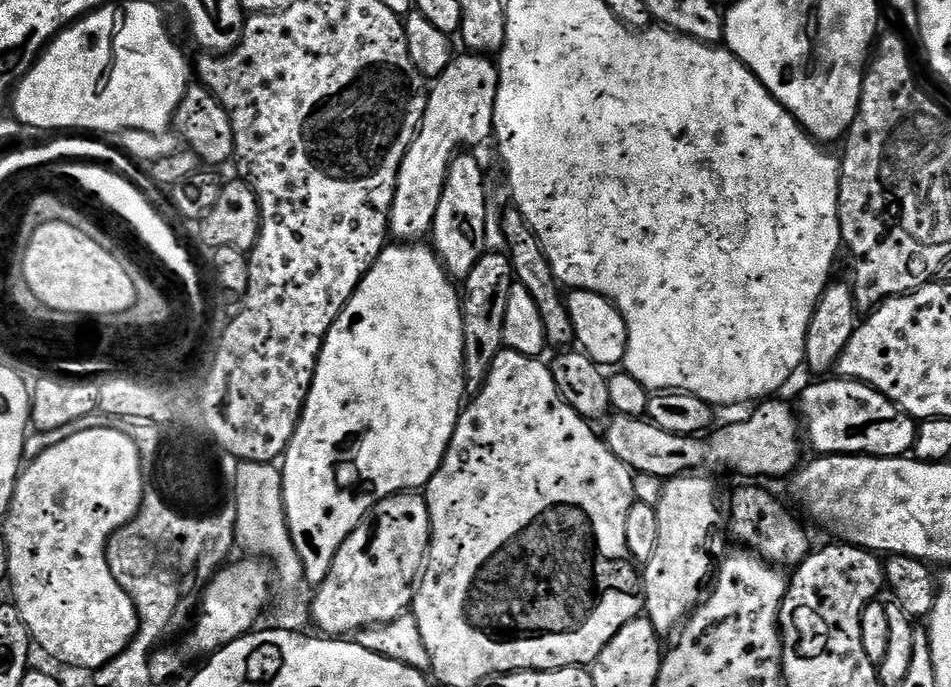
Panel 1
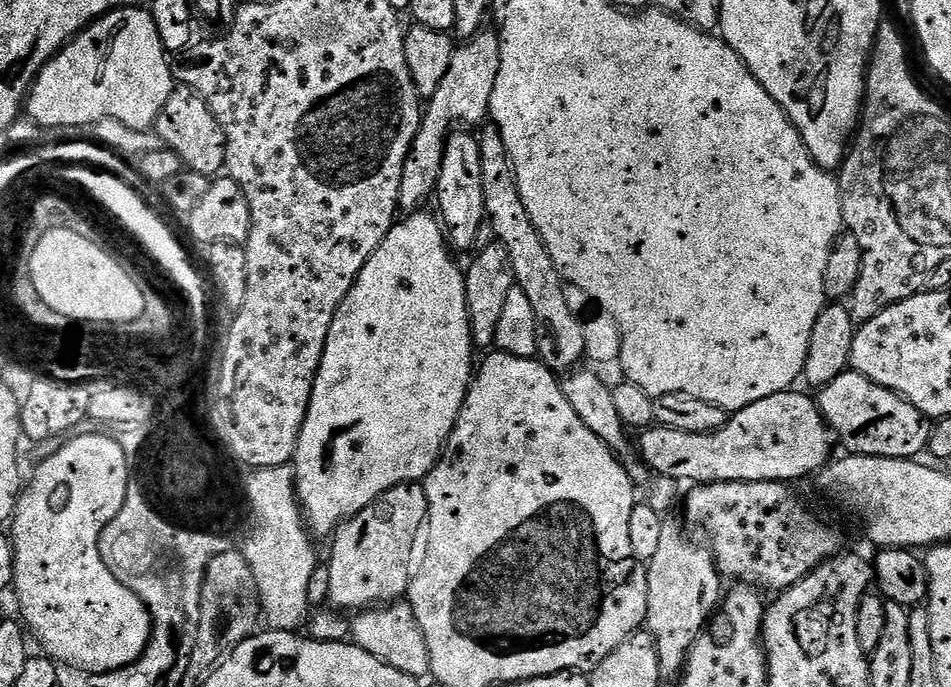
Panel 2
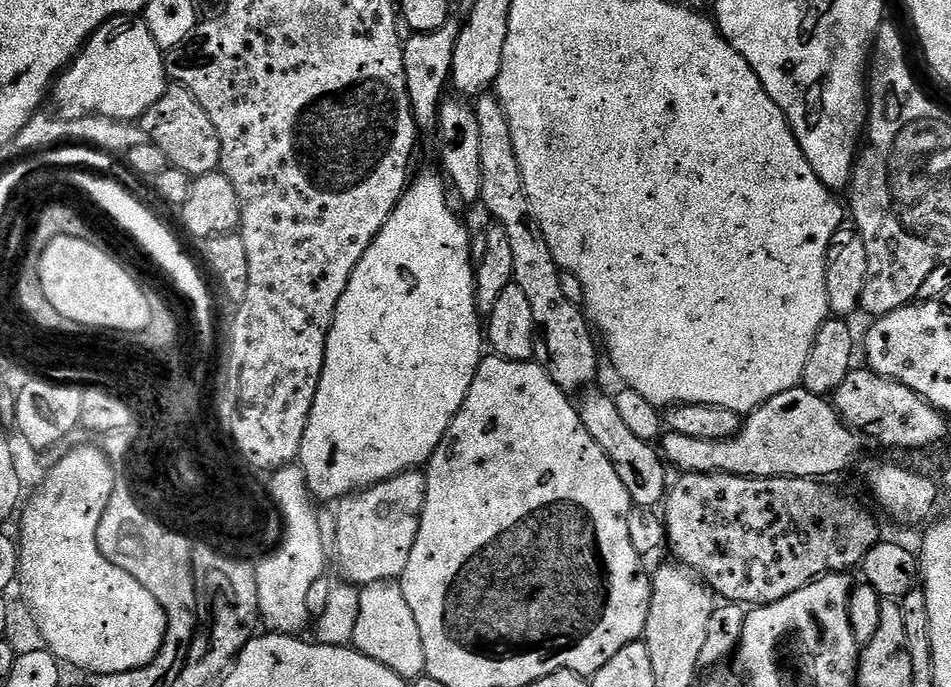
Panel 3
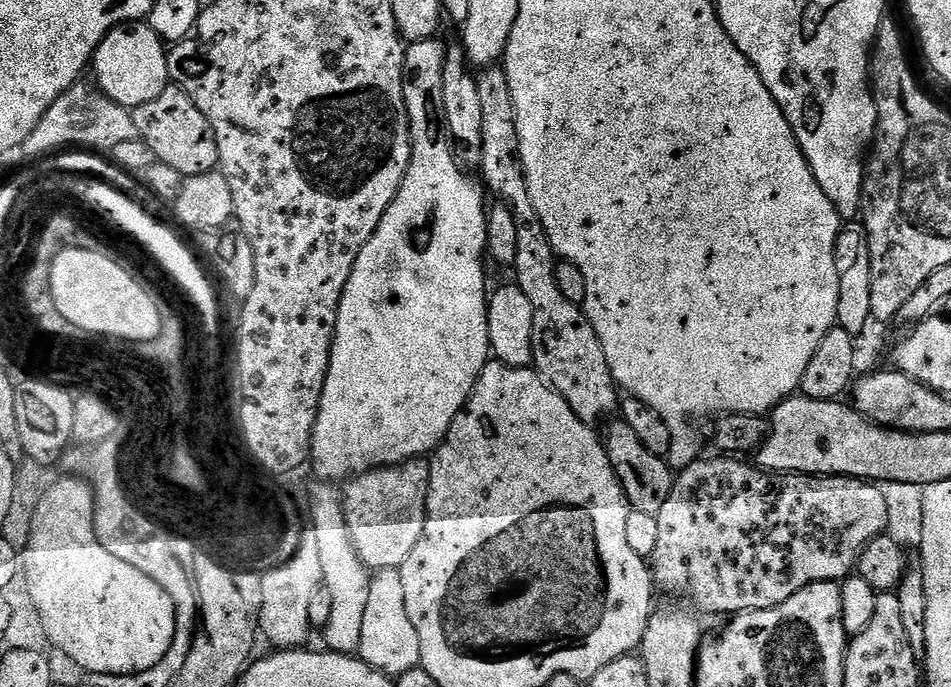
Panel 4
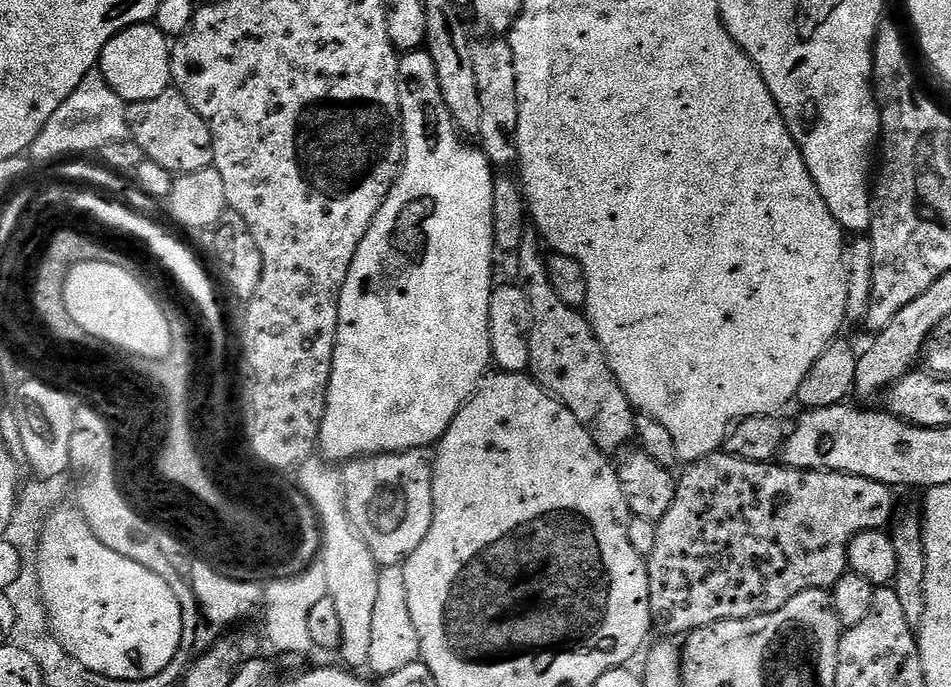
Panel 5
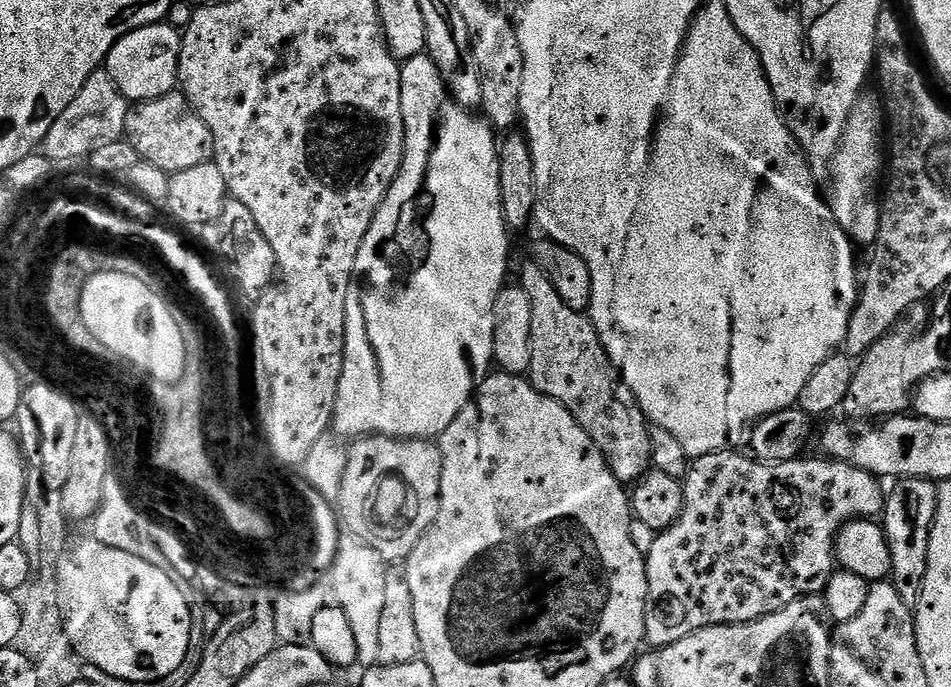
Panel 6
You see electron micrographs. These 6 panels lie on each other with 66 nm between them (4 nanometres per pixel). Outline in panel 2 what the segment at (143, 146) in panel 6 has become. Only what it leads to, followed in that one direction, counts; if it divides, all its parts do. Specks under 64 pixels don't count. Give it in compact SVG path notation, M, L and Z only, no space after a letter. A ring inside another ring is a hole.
M173 87L166 106L162 108L154 125L154 132L160 136L163 147L178 154L183 167L212 178L225 171L226 134L212 113L212 107L192 88Z

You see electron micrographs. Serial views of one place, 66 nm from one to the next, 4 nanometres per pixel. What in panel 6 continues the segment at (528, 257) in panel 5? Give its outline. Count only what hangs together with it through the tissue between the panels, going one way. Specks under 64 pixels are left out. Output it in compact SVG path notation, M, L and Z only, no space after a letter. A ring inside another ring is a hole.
M534 262L520 272L518 287L530 294L530 366L526 373L527 379L542 394L554 398L590 434L590 438L600 447L600 452L606 458L610 470L617 480L625 486L635 485L644 479L652 468L652 428L644 412L638 406L630 386L620 377L620 372L612 364L612 359L606 354L602 342L596 333L596 327L585 313L570 310L566 302L562 302L562 294L554 290L554 282L546 278L546 274Z

